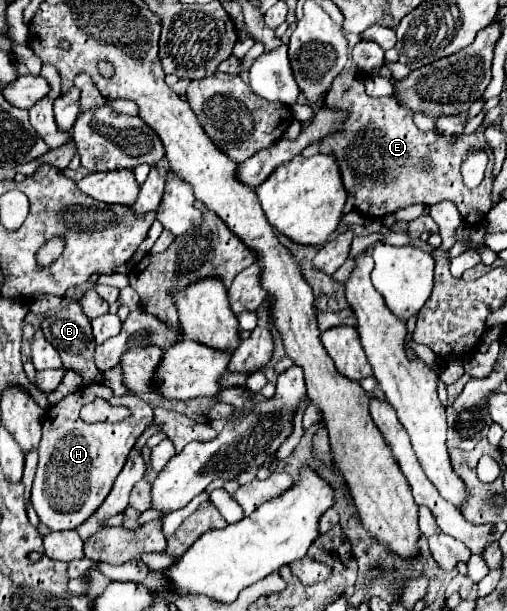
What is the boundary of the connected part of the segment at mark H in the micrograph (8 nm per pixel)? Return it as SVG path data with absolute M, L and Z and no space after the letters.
M92 384L52 406L42 424L42 440L38 448L40 462L32 484L32 504L40 522L54 532L78 528L100 508L112 490L130 448L152 424L152 410L130 410L130 418L116 424L86 424L78 416L80 408L96 398L104 398L112 406L122 406L122 398L114 396L108 386Z

